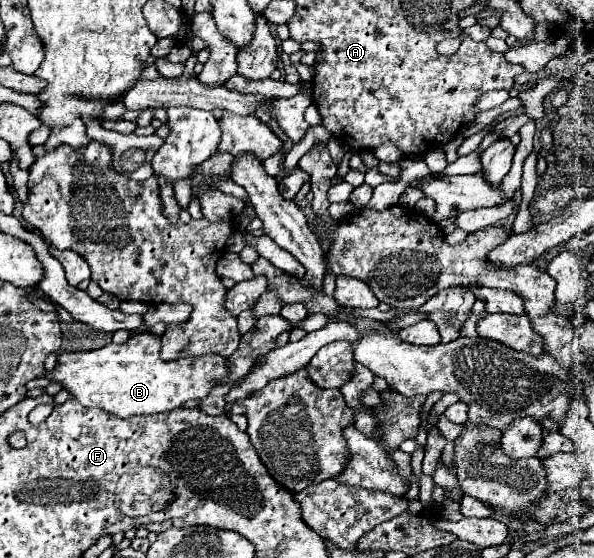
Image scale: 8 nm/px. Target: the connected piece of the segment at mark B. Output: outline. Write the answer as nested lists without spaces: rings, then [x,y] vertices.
[[[143,331],[131,335],[123,345],[109,343],[95,351],[61,353],[53,371],[47,371],[45,377],[51,383],[59,383],[85,407],[93,405],[117,417],[131,417],[171,411],[189,399],[201,399],[209,395],[217,379],[225,379],[229,375],[229,367],[221,355],[203,355],[165,363],[159,359],[159,349],[161,337]]]

